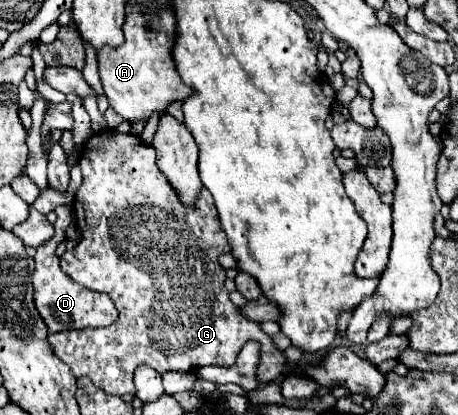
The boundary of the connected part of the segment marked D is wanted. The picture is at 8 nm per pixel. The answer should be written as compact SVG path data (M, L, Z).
M60 205L55 208L57 220L54 223L55 235L37 247L35 253L35 271L33 271L33 289L35 289L35 307L45 321L51 333L67 331L67 329L85 329L85 327L105 327L117 321L117 309L113 301L99 291L85 289L83 285L75 283L69 275L65 275L59 267L59 257L55 255L55 247L65 241L65 230L73 225L75 218L69 205Z

